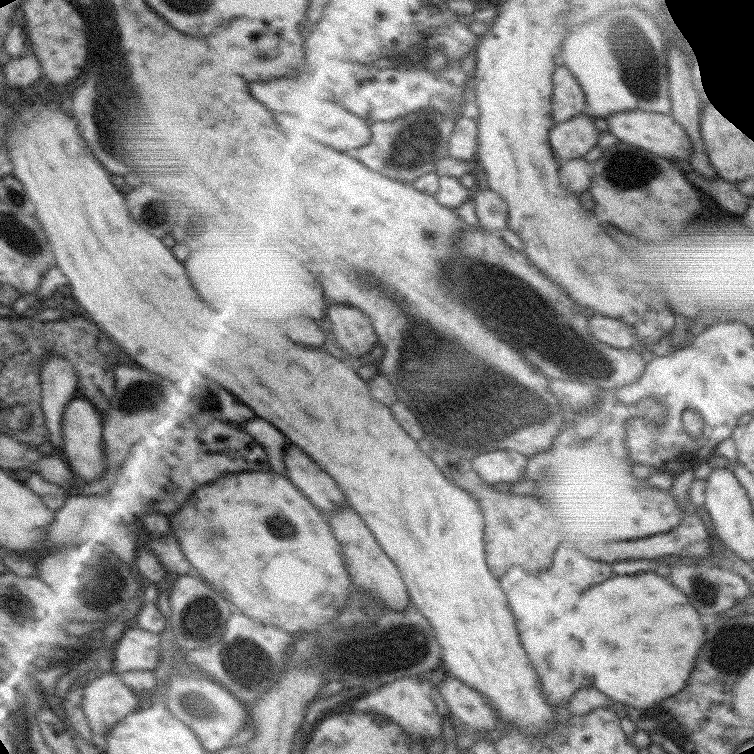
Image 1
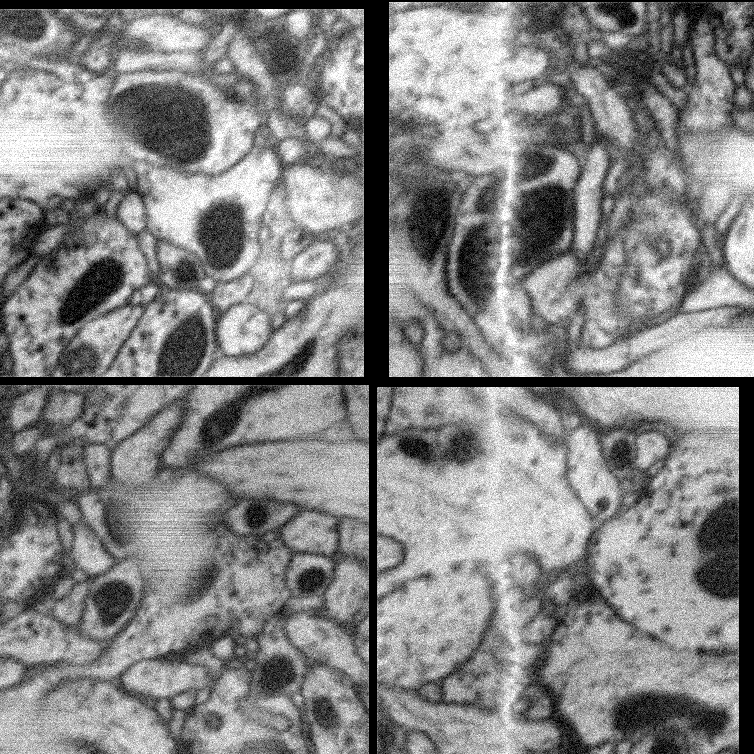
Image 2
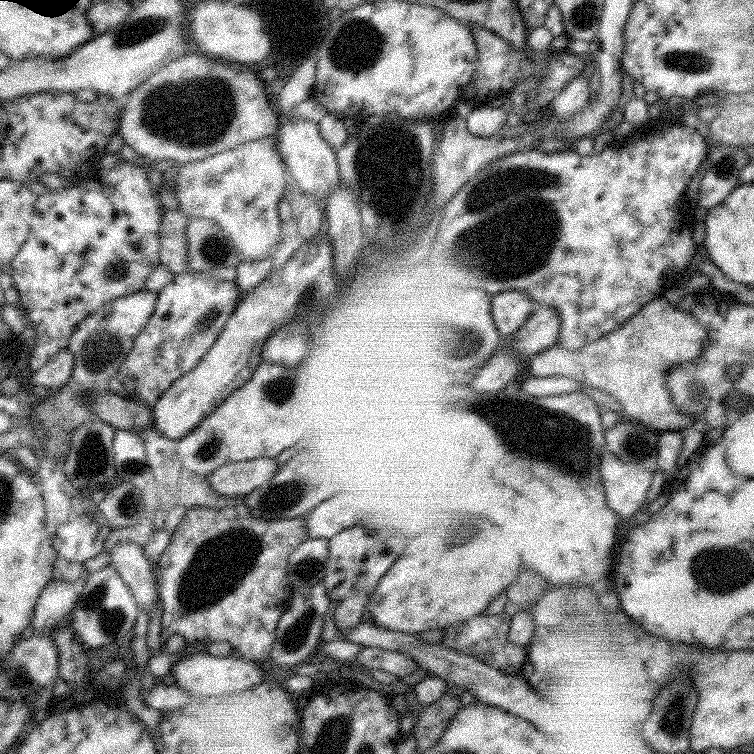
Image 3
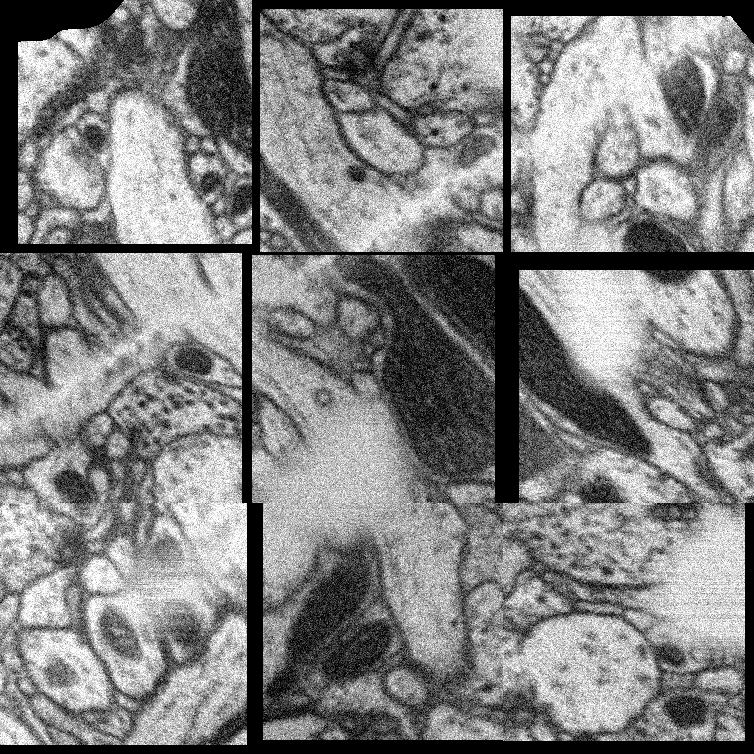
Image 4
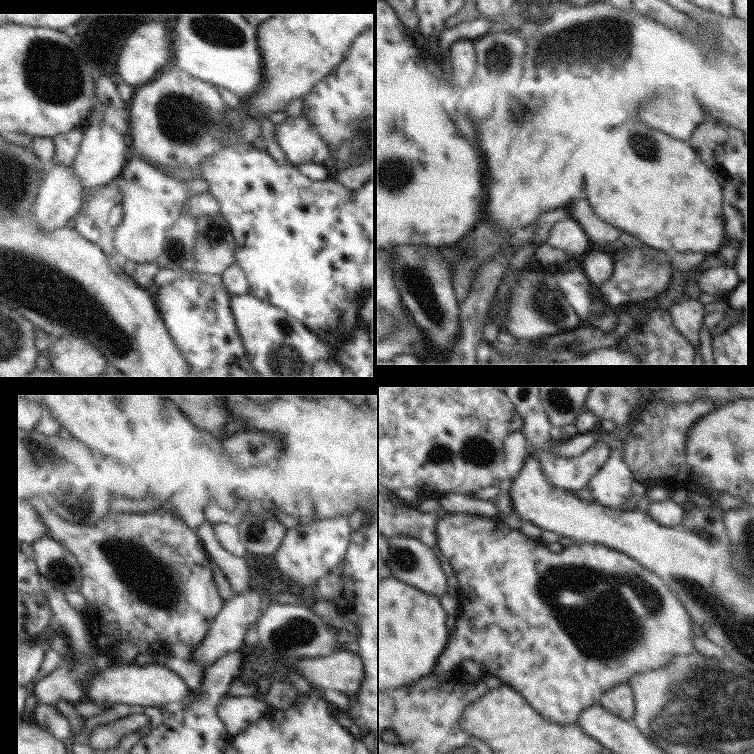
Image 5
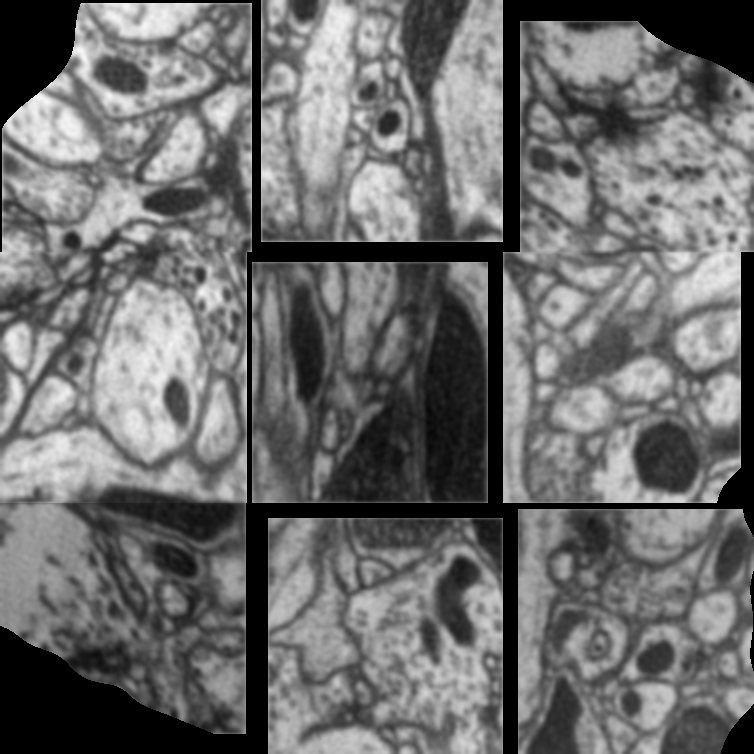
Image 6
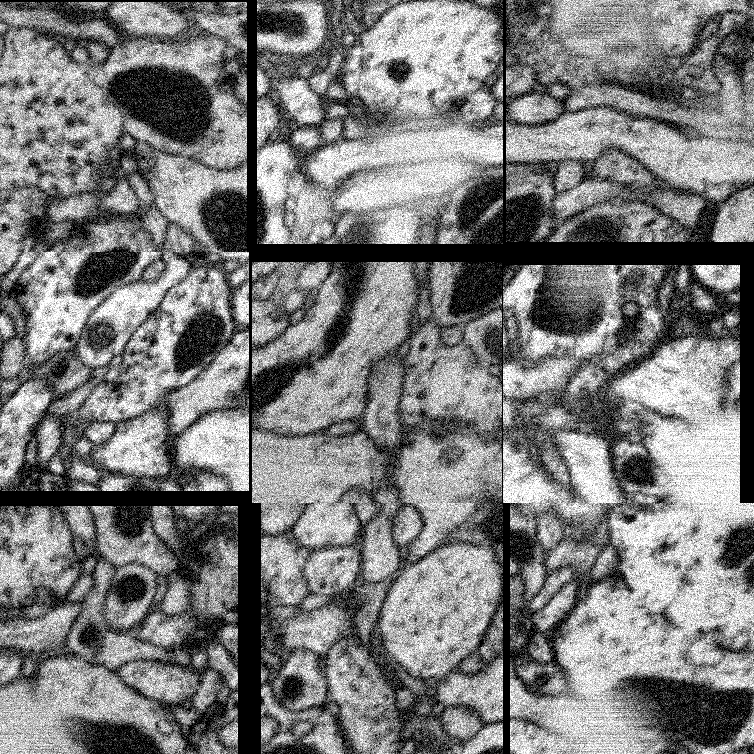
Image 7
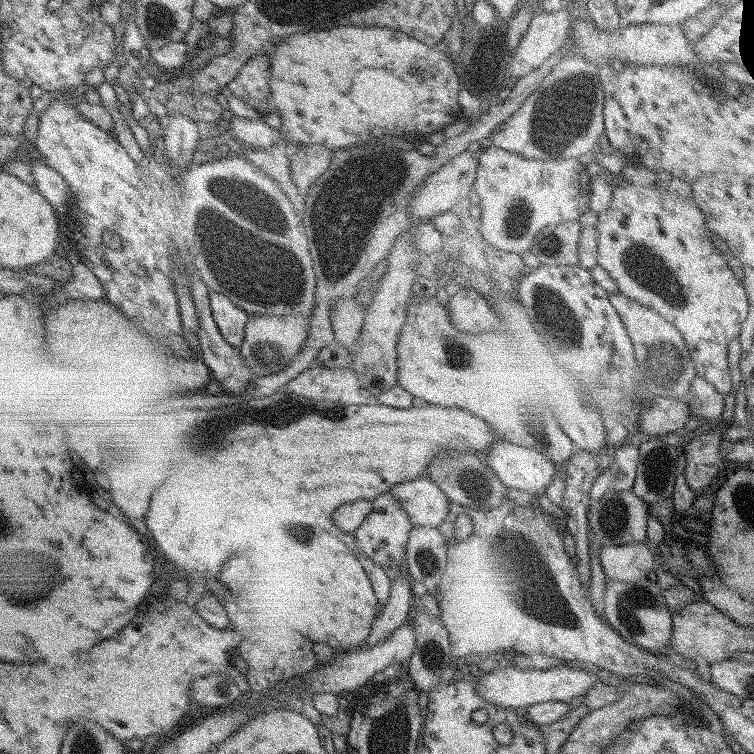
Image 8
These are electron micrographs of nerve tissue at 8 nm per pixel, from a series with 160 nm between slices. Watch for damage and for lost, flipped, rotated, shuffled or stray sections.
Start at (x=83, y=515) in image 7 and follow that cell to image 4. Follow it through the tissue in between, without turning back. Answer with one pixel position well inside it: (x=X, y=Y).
(x=54, y=304)

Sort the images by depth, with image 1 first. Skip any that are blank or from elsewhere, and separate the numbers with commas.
1, 4, 6, 5, 3, 8, 2, 7

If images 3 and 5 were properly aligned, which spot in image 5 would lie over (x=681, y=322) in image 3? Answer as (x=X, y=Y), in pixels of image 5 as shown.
(x=469, y=708)

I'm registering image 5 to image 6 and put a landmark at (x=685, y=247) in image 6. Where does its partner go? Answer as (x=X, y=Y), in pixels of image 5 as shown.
(x=242, y=210)

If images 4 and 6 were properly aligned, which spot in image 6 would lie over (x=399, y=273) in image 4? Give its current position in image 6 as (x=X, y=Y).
(x=433, y=333)

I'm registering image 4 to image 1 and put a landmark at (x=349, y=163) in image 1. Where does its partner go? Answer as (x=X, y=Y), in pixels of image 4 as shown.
(x=394, y=185)

